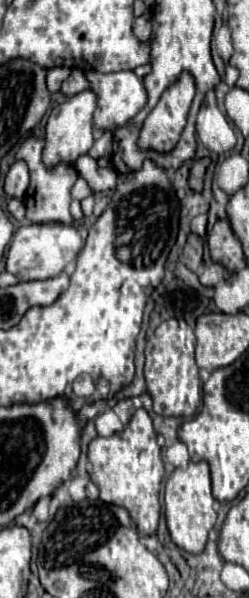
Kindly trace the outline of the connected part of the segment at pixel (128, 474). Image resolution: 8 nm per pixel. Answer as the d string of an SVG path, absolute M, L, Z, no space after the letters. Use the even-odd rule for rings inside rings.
M138 409L130 423L110 437L96 437L88 447L88 461L92 465L90 479L100 489L100 499L104 503L114 503L126 507L138 533L154 535L160 519L160 483L164 475L164 463L160 457L160 447L156 443L156 431L152 419L144 409Z

